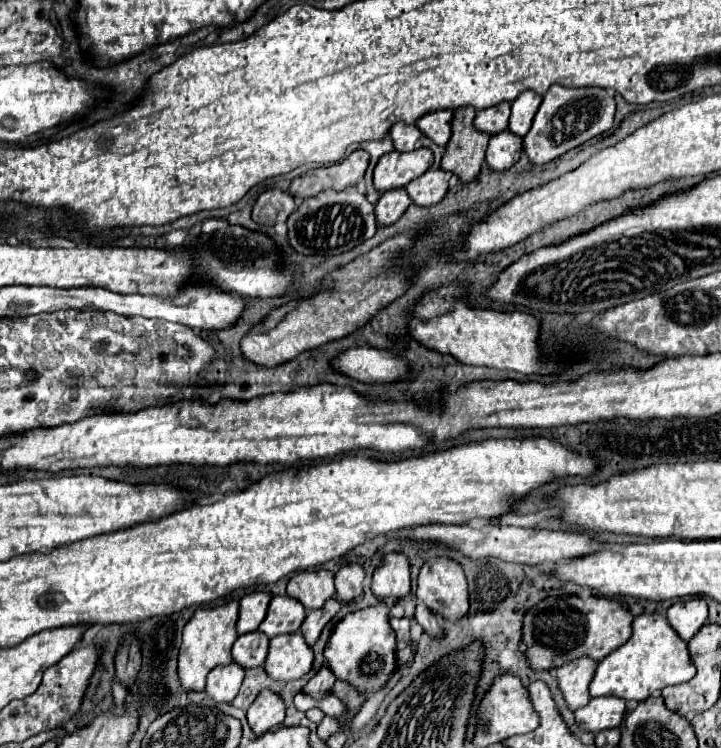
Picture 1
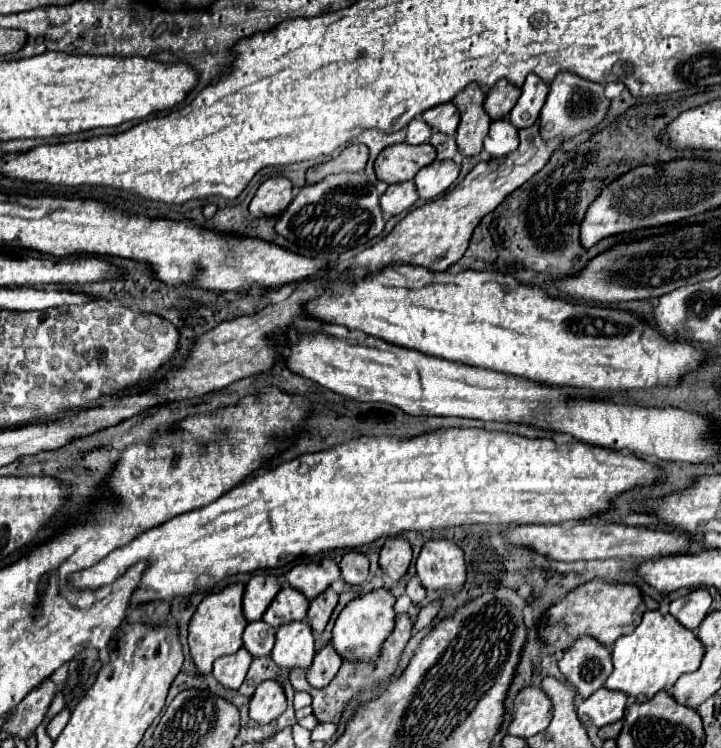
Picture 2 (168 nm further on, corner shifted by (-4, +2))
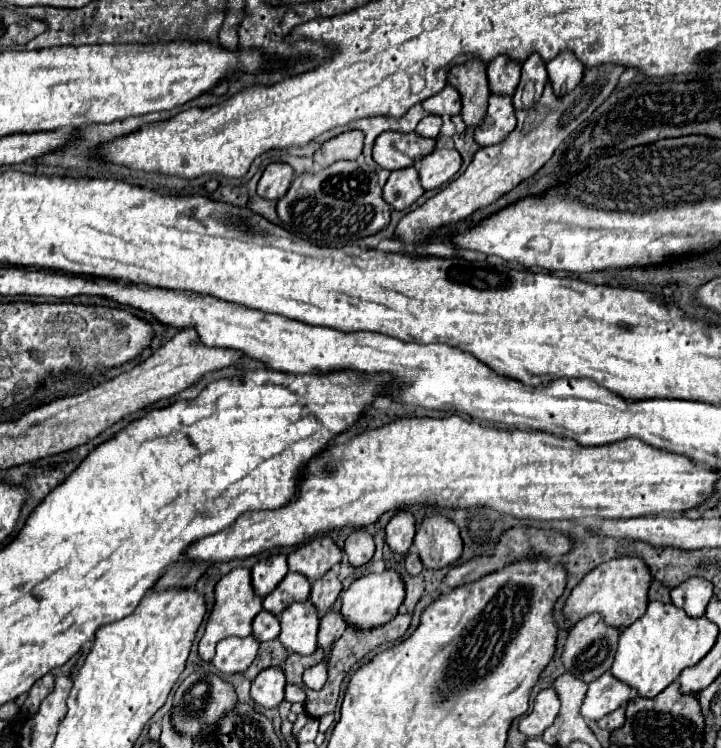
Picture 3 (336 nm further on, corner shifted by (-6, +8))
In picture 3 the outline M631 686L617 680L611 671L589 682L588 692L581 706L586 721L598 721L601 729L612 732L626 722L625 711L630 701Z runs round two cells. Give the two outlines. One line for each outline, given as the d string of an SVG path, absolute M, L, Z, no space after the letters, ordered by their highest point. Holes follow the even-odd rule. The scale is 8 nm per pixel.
M611 671L589 682L588 692L581 706L581 716L586 721L599 721L616 708L630 701L631 686L617 680Z
M625 705L616 708L606 716L602 717L597 723L599 724L601 729L612 732L613 730L617 730L617 728L621 728L622 725L626 722L625 711L627 707Z

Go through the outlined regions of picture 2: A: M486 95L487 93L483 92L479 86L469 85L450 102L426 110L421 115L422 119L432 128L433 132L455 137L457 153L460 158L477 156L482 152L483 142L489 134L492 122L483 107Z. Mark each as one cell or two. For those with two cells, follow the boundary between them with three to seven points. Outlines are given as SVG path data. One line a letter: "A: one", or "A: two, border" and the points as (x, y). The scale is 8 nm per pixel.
A: two, border (450, 101), (458, 110), (460, 116), (455, 129), (455, 136)

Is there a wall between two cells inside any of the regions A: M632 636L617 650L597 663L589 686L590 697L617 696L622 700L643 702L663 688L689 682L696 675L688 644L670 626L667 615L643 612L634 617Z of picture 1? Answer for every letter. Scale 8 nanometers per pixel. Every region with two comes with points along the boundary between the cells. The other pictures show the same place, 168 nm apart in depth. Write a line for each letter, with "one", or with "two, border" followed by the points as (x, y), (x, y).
A: one

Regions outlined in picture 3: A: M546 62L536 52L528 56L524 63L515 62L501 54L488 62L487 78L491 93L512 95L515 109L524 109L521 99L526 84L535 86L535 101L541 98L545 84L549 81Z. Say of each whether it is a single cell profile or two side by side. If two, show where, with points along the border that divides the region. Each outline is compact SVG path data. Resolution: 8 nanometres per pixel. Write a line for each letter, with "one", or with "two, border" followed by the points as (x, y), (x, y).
A: two, border (522, 63), (520, 77), (512, 95)

